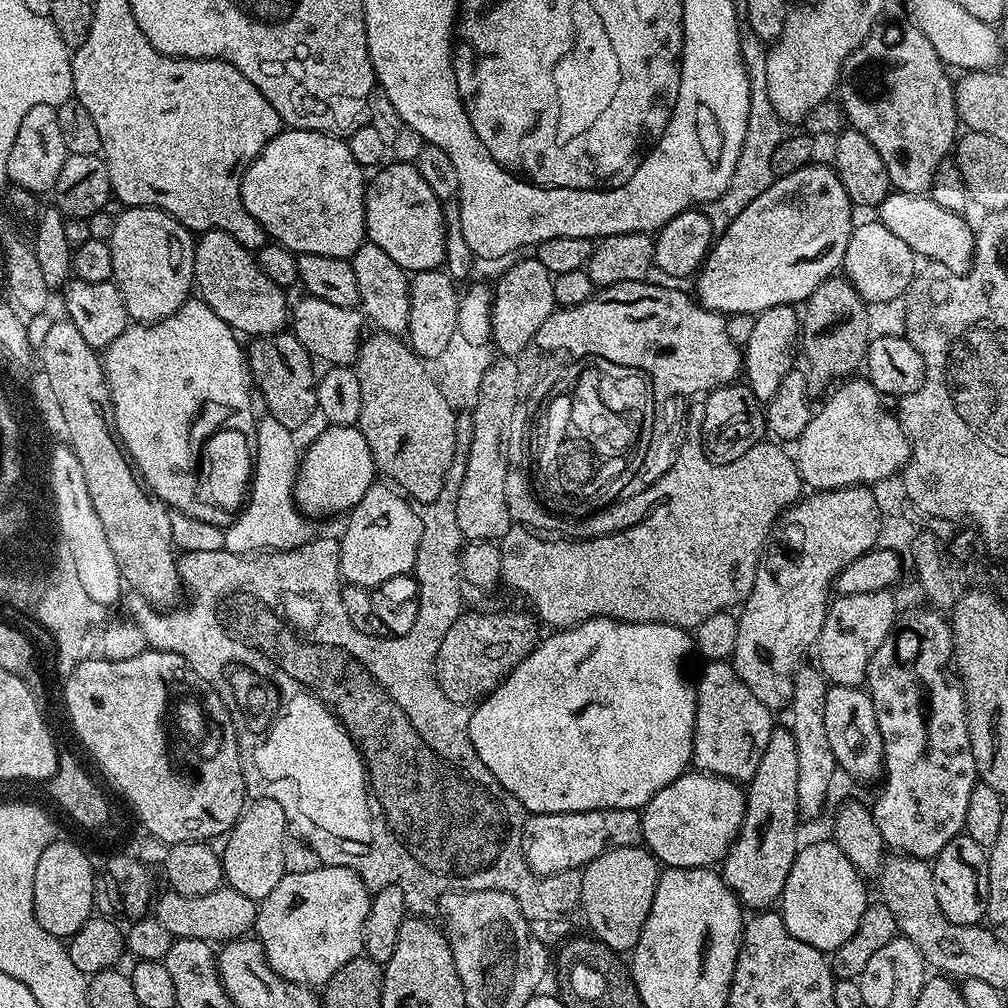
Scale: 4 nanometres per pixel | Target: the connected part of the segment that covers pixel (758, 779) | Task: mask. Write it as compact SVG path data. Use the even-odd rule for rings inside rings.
M776 726L770 734L770 742L766 742L766 750L762 750L762 762L758 762L754 778L747 781L746 810L742 826L738 830L736 841L728 847L722 861L724 881L745 909L768 910L779 901L786 886L786 878L790 874L790 866L794 866L798 851L796 831L799 830L800 823L802 817L798 806L798 746L794 746L794 738L787 727Z

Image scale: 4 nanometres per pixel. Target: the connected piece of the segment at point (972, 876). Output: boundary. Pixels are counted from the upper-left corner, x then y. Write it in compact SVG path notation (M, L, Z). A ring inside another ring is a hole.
M967 834L956 836L931 861L934 895L950 922L980 924L988 915L988 854L985 845Z

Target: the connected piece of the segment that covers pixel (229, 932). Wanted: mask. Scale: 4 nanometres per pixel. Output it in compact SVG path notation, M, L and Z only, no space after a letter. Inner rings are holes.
M221 886L214 894L206 894L198 898L190 898L186 894L178 894L171 890L157 895L154 900L154 915L166 930L170 930L173 938L194 938L209 942L227 942L247 937L253 931L257 901L246 898L246 894L238 894L238 890Z

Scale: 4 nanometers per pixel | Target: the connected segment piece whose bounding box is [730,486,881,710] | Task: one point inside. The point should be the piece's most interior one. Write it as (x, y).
(813, 540)

